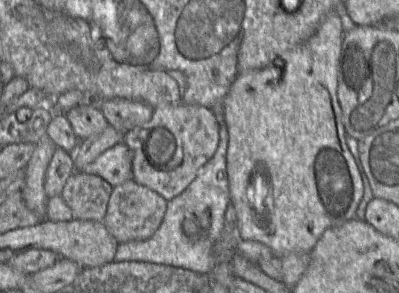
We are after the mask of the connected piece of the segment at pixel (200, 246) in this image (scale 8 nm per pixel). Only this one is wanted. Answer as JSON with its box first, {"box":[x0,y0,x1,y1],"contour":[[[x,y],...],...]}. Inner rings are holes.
{"box":[114,109,230,274],"contour":[[[224,109],[223,117],[219,118],[218,122],[220,123],[219,144],[213,157],[198,170],[195,179],[181,194],[167,202],[167,209],[164,219],[154,235],[144,241],[129,241],[120,243],[114,257],[114,262],[150,262],[180,267],[200,274],[207,274],[214,268],[212,246],[214,242],[220,237],[220,234],[223,230],[225,212],[228,204],[230,203],[229,181],[226,167],[229,135],[224,119]],[[193,218],[197,218],[197,220],[200,222],[201,235],[189,237],[183,230],[183,223],[187,219],[192,222]]]}

